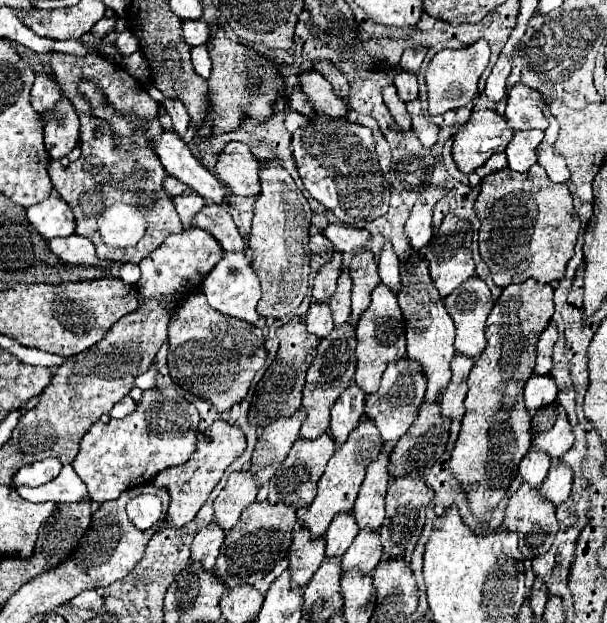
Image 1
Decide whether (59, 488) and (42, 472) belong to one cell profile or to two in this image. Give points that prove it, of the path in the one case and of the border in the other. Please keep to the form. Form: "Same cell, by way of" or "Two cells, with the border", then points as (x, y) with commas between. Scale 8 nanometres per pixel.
Two cells, with the border (17, 489), (21, 486), (37, 487), (42, 486), (43, 484), (47, 484), (47, 482), (52, 482), (61, 473), (62, 465)

